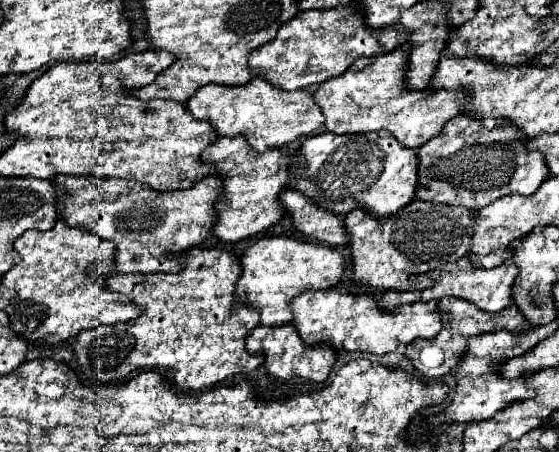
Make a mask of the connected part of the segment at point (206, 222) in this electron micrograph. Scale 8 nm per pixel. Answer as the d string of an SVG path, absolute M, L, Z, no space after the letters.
M57 175L53 183L63 189L63 193L57 197L55 209L69 227L87 229L101 239L113 241L117 249L115 267L119 273L179 271L181 265L171 259L171 255L183 253L211 235L213 203L221 189L221 181L217 177L207 175L195 183L195 187L171 193L159 193L151 191L147 185L123 181L125 191L115 199L107 197L109 185L105 181L107 179Z

